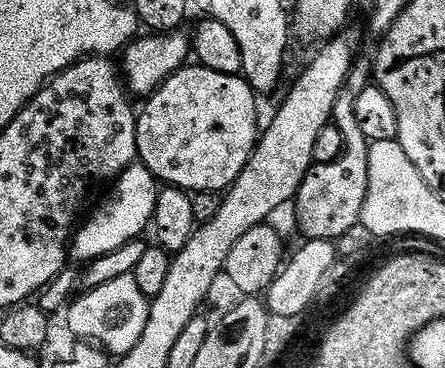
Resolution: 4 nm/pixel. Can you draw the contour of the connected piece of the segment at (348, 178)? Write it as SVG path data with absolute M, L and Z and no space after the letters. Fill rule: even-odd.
M354 57L345 86L335 100L331 119L332 125L337 126L343 136L343 148L335 160L314 162L307 168L291 203L293 218L306 239L338 240L344 236L347 228L361 220L363 200L367 196L367 152L370 141L363 136L363 132L359 132L359 124L355 124L353 101L357 93L371 82L370 59L361 57Z

